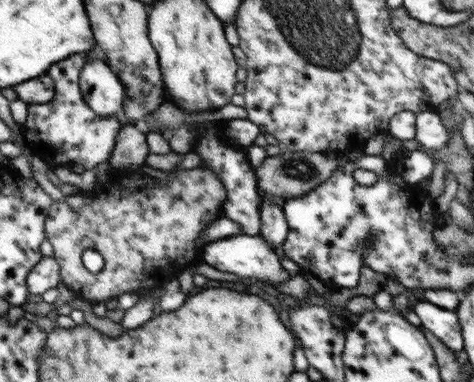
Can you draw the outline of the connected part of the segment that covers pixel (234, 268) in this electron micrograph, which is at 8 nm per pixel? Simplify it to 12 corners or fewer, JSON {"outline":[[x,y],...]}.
{"outline":[[260,235],[214,240],[203,260],[272,286],[291,276]]}

